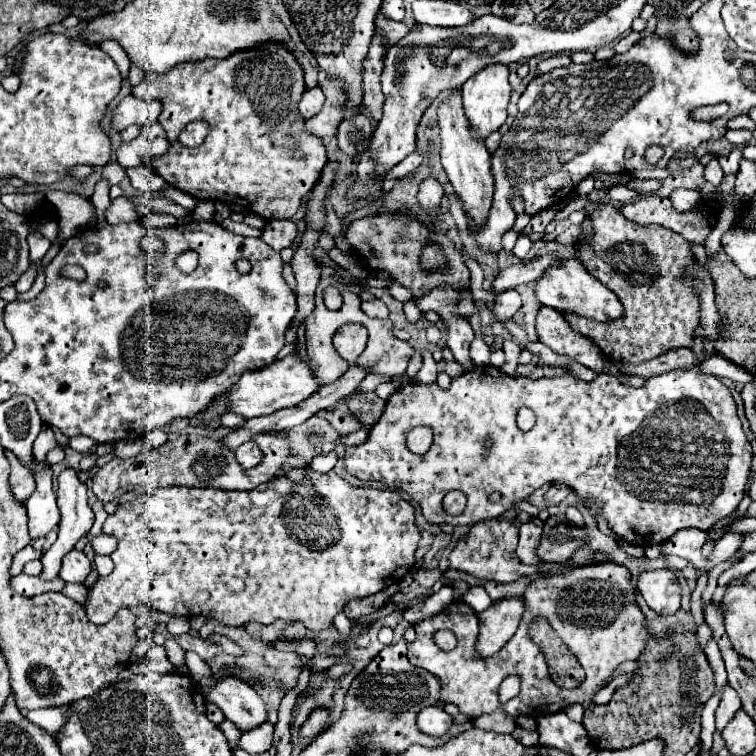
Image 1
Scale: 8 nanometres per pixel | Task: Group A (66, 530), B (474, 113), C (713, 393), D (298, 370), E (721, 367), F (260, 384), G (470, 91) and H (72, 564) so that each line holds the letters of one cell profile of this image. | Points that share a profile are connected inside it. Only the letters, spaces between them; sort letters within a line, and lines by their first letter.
A
B G
C
D F
E
H

